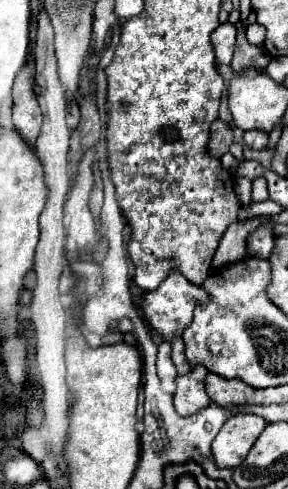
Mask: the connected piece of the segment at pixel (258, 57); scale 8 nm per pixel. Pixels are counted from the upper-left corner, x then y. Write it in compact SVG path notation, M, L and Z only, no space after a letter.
M241 20L235 24L235 28L237 28L237 44L235 44L235 56L231 60L231 68L235 72L241 72L245 68L265 70L269 60L271 60L267 50L263 46L249 44L249 40L245 38L245 28L243 28Z

